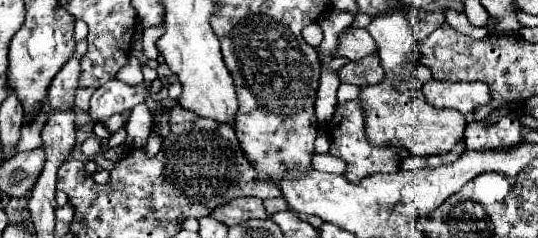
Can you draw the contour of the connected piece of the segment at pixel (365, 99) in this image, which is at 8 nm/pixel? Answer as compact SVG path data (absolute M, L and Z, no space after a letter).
M401 64L399 68L395 68L395 72L387 72L383 82L361 86L359 100L363 102L365 110L367 140L373 146L407 148L415 156L449 152L463 138L465 116L459 116L459 112L443 112L431 108L427 100L423 100L421 82L415 76L411 78L411 70L415 70L415 66Z

